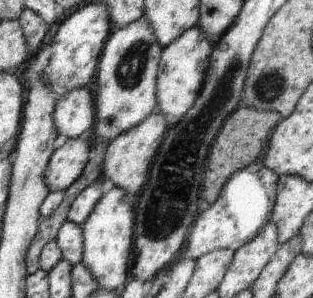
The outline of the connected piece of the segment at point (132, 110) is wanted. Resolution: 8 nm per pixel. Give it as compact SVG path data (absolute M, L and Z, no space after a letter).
M146 16L132 22L130 26L112 30L102 52L101 62L98 62L99 70L93 85L96 124L91 136L95 140L101 138L111 143L154 114L158 107L156 92L163 53L164 49L158 44L154 28Z

